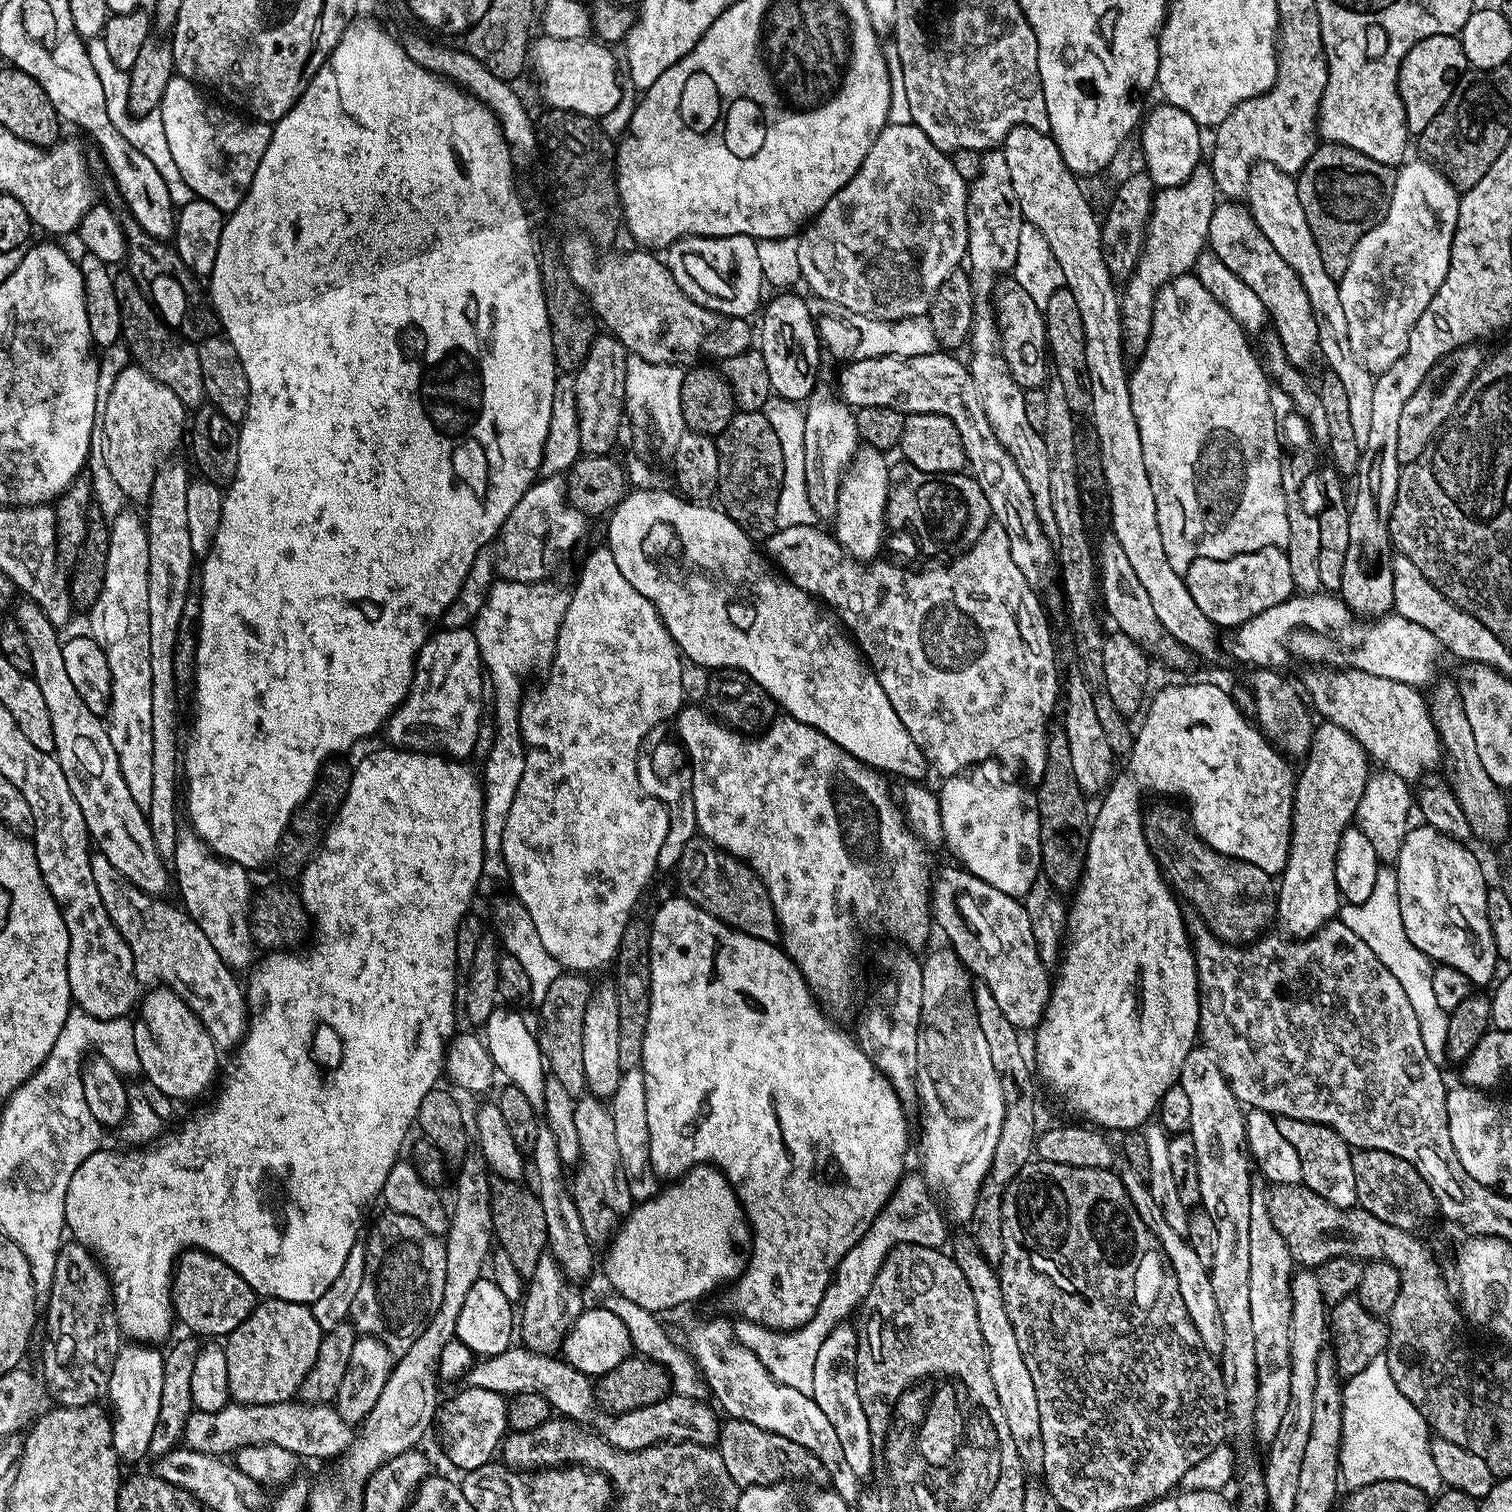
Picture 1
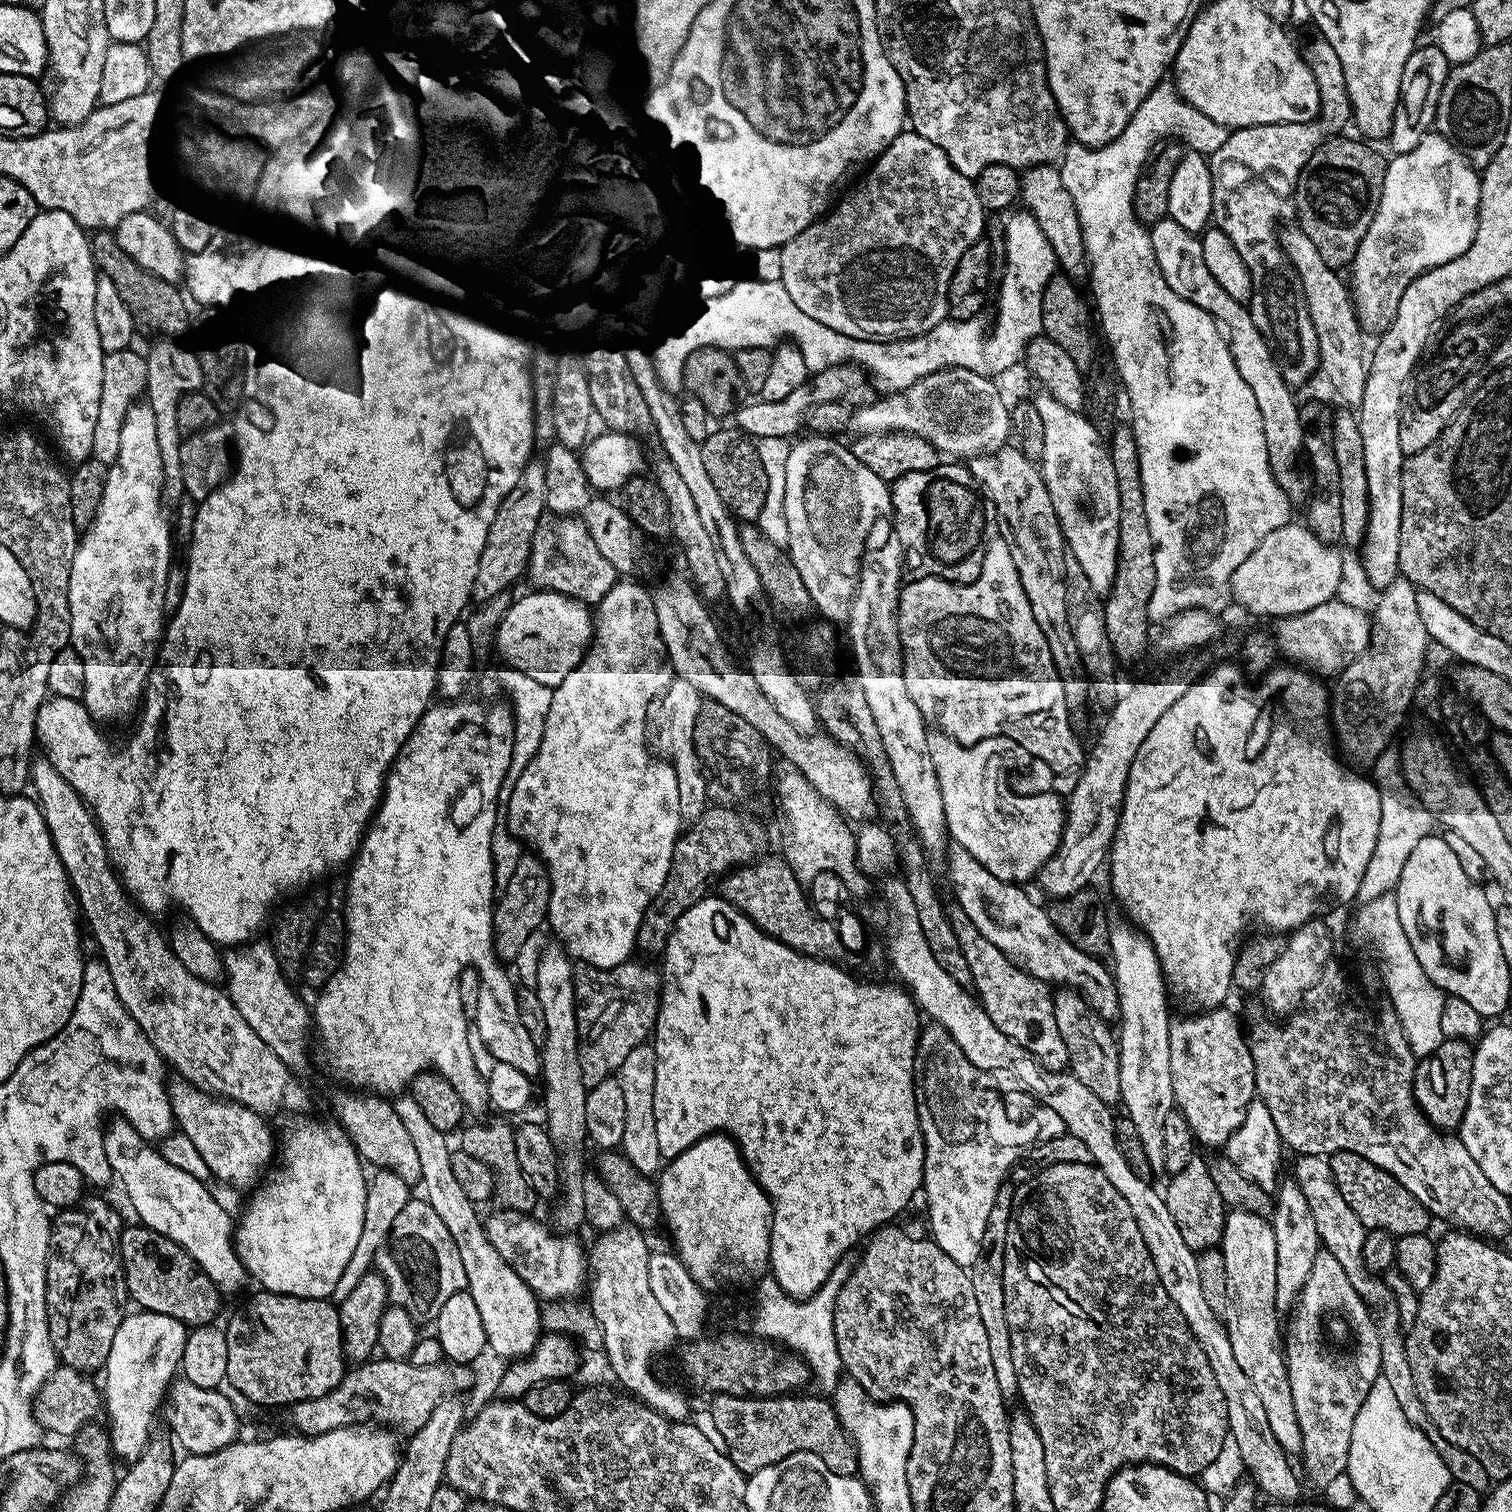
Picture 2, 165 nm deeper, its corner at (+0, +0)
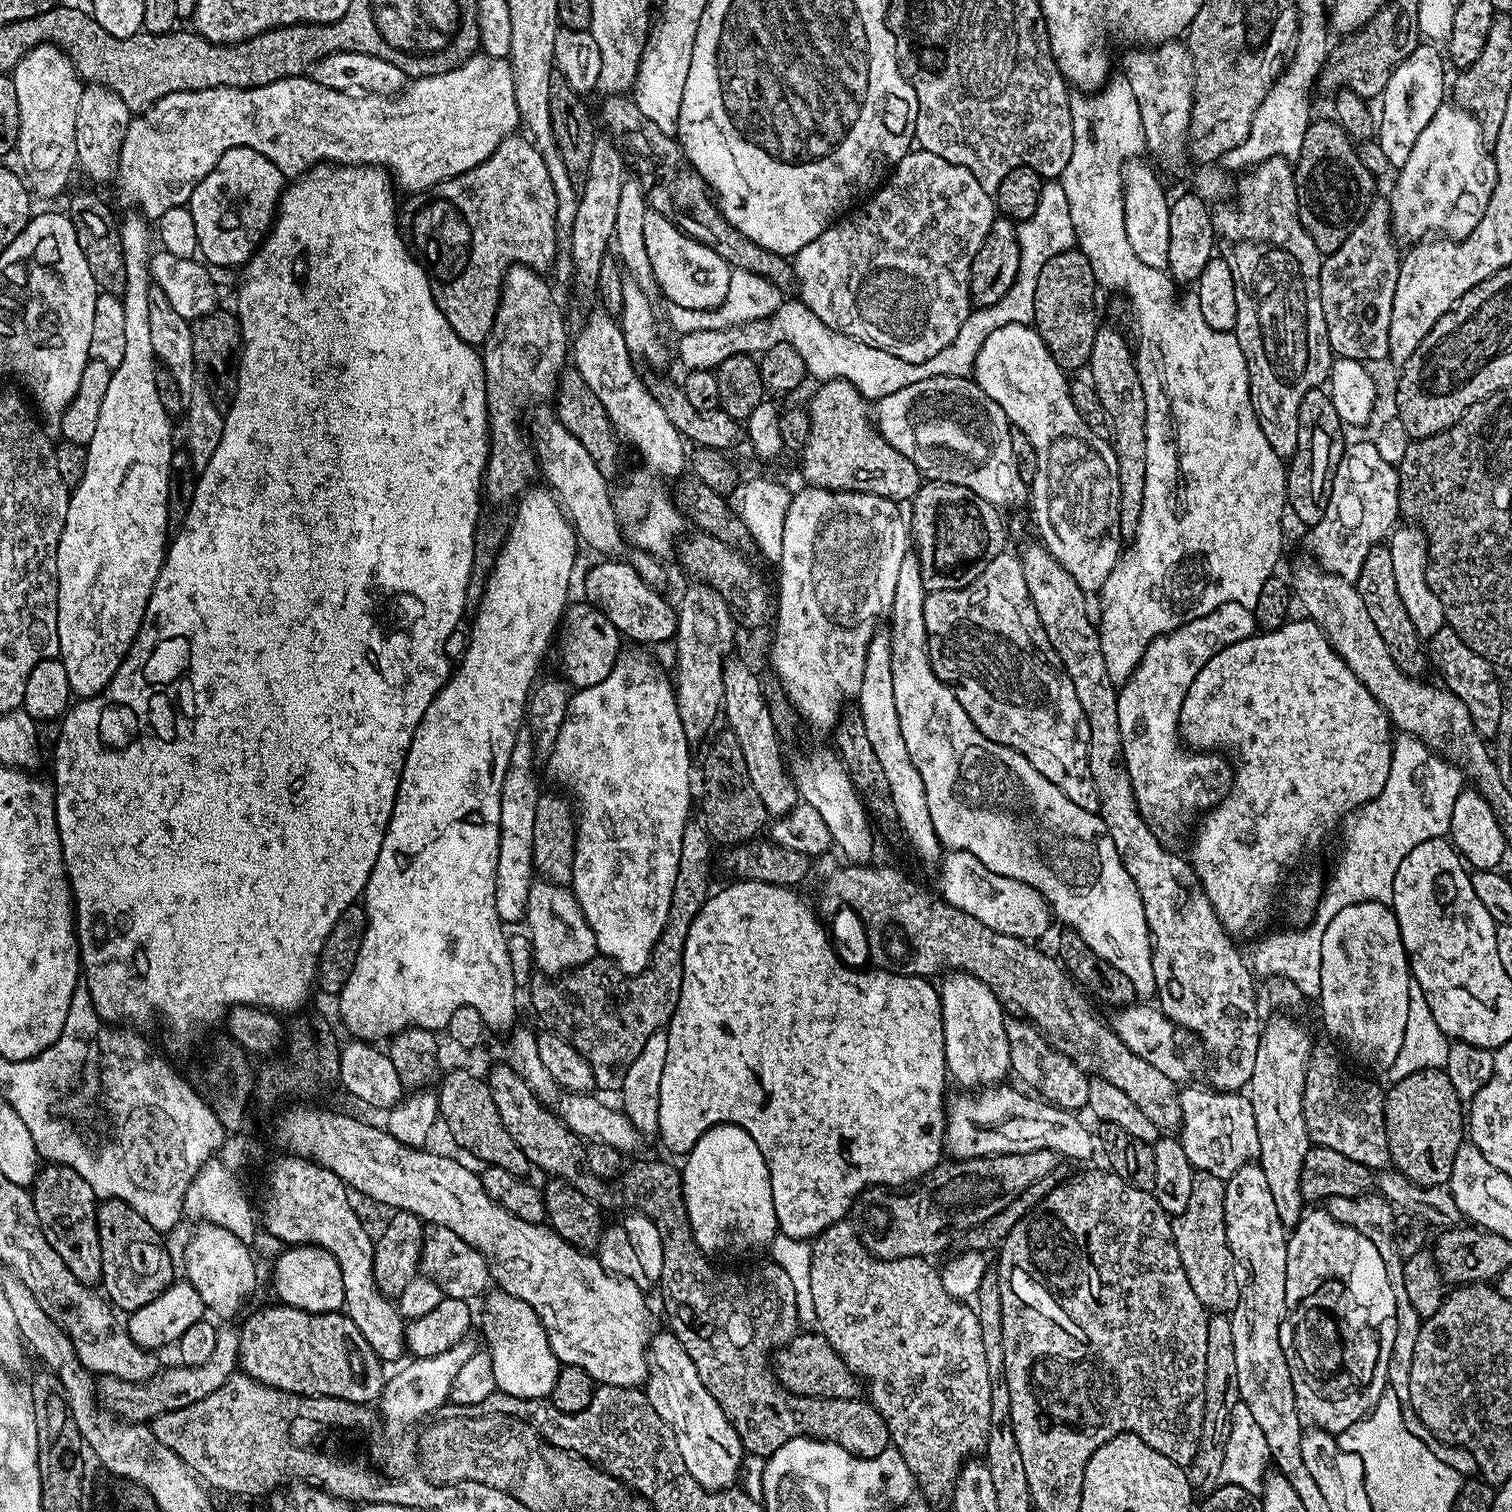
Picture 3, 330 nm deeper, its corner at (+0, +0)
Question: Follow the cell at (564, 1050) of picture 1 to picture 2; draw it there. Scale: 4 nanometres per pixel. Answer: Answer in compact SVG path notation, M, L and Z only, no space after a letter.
M577 963L576 1021L580 1039L582 1082L588 1089L617 1075L634 1046L645 1043L653 1035L660 1009L662 976L644 964L619 964L613 968L595 968Z

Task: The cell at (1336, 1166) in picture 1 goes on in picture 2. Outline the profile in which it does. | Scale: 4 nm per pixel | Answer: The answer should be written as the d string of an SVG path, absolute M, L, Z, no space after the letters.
M1299 1155L1294 1166L1293 1179L1305 1195L1306 1202L1310 1205L1310 1214L1314 1217L1314 1224L1318 1229L1321 1245L1325 1251L1333 1254L1334 1258L1342 1265L1346 1278L1350 1281L1357 1294L1363 1298L1365 1304L1375 1306L1384 1301L1390 1292L1385 1281L1375 1276L1365 1266L1362 1258L1362 1246L1365 1244L1365 1234L1368 1231L1363 1222L1354 1214L1354 1210L1346 1205L1346 1200L1338 1192L1334 1182L1332 1163L1327 1157L1314 1155Z

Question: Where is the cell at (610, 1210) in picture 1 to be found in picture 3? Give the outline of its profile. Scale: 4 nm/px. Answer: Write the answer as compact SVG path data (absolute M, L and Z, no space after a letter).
M663 1330L651 1337L650 1359L646 1395L654 1410L669 1424L678 1442L678 1454L686 1462L686 1470L702 1487L710 1492L719 1493L733 1487L740 1463L746 1453L734 1426L726 1418L722 1406L702 1386L690 1354L678 1342L670 1330Z

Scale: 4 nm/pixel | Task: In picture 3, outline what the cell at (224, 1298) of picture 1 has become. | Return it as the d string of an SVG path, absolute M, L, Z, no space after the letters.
M108 1198L96 1209L96 1223L100 1226L100 1243L106 1246L103 1291L121 1313L135 1312L171 1286L174 1282L172 1256L159 1244L161 1233L152 1228L142 1214L138 1214L126 1202Z

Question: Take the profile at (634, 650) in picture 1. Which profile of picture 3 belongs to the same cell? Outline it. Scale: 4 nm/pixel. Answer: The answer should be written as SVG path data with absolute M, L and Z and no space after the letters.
M628 650L621 651L620 656L616 660L616 665L614 670L610 670L610 674L606 674L606 678L602 678L602 682L598 682L594 686L589 688L581 688L579 690L573 691L571 693L570 699L568 701L568 709L566 710L566 718L562 722L562 726L558 730L558 738L556 739L556 744L553 746L551 752L547 753L546 760L548 760L548 772L561 784L564 789L570 793L571 799L575 801L578 805L578 823L576 825L576 853L574 854L574 874L572 875L571 889L572 893L576 896L576 901L578 906L582 910L582 914L586 918L586 922L590 926L590 930L594 930L596 935L596 947L598 949L599 955L601 957L607 958L612 961L612 963L618 965L623 972L628 976L636 976L639 972L643 972L645 968L649 967L652 962L652 951L654 946L658 942L658 938L662 934L662 930L666 926L668 921L668 911L670 910L670 898L674 894L674 882L678 878L678 866L680 865L680 855L682 854L682 832L684 827L690 823L690 816L688 816L688 811L692 808L692 752L690 743L686 738L686 731L682 728L682 718L678 714L678 706L676 705L676 689L674 687L673 681L647 656L647 651L638 650L642 652L628 652Z

